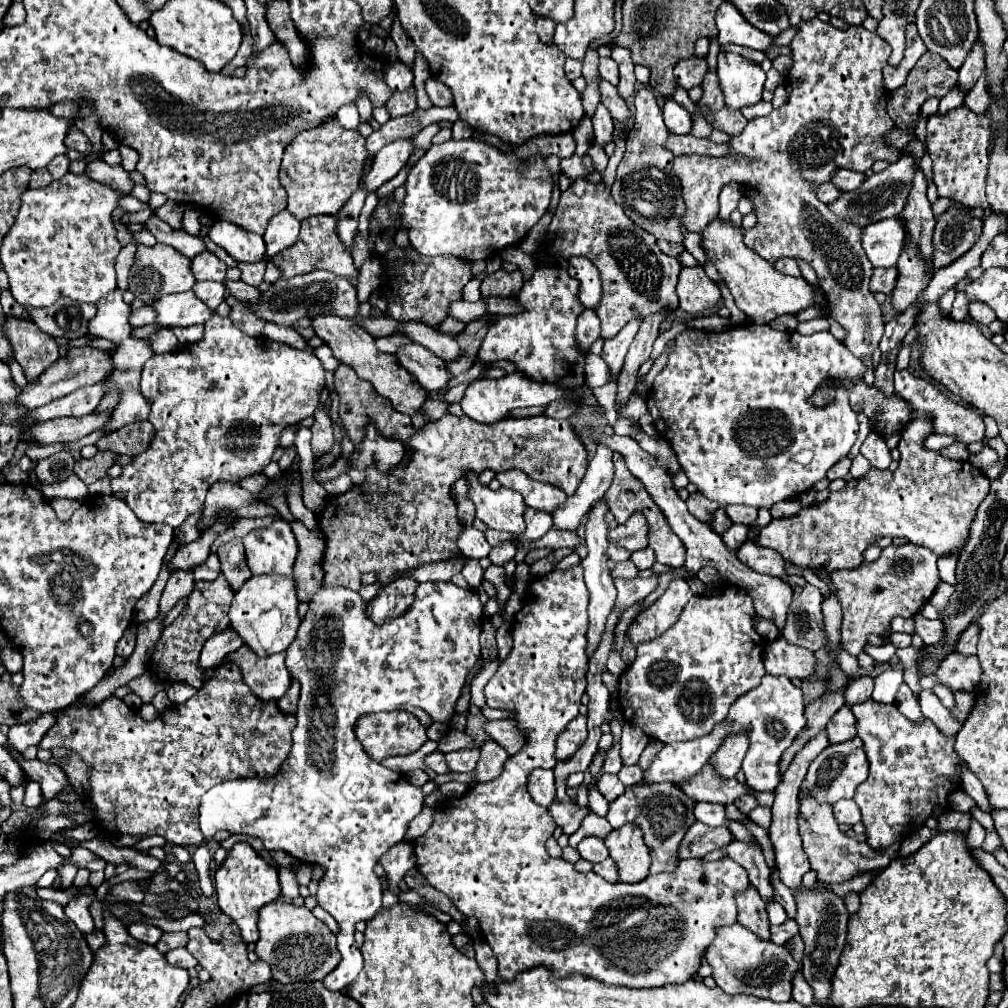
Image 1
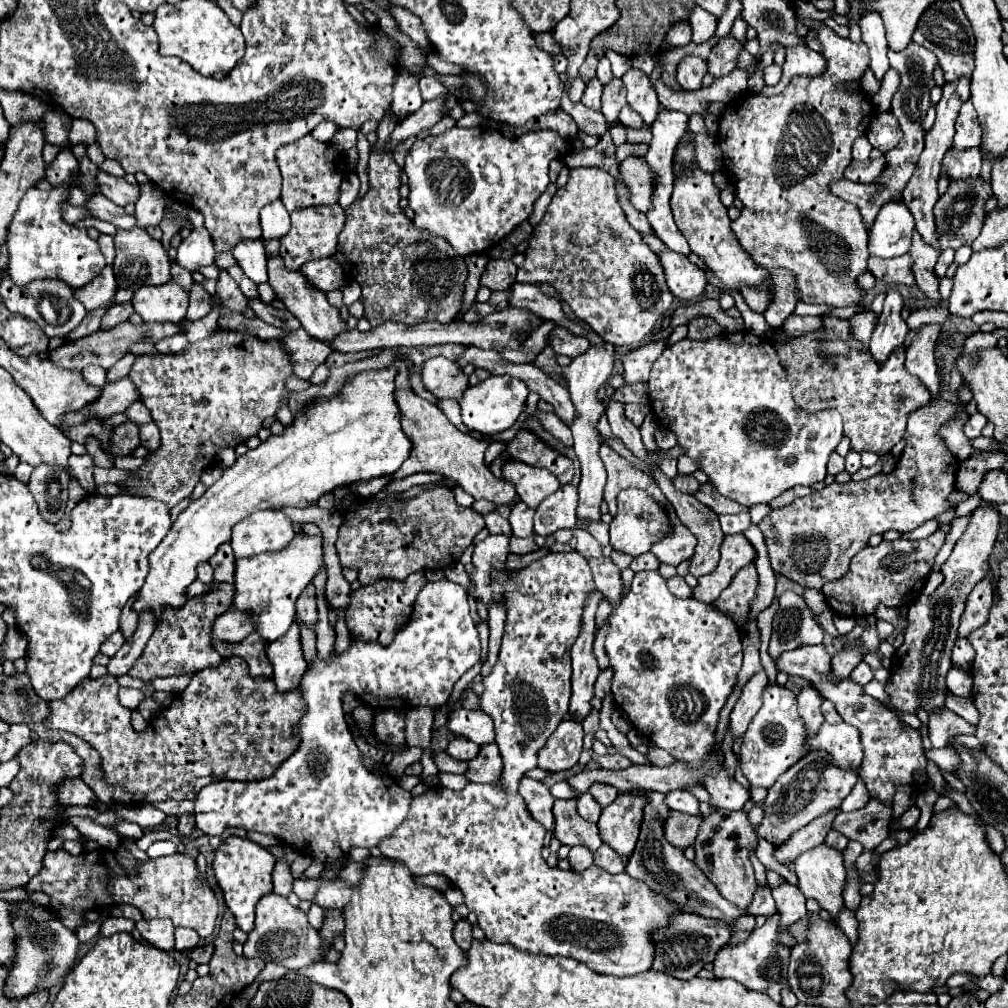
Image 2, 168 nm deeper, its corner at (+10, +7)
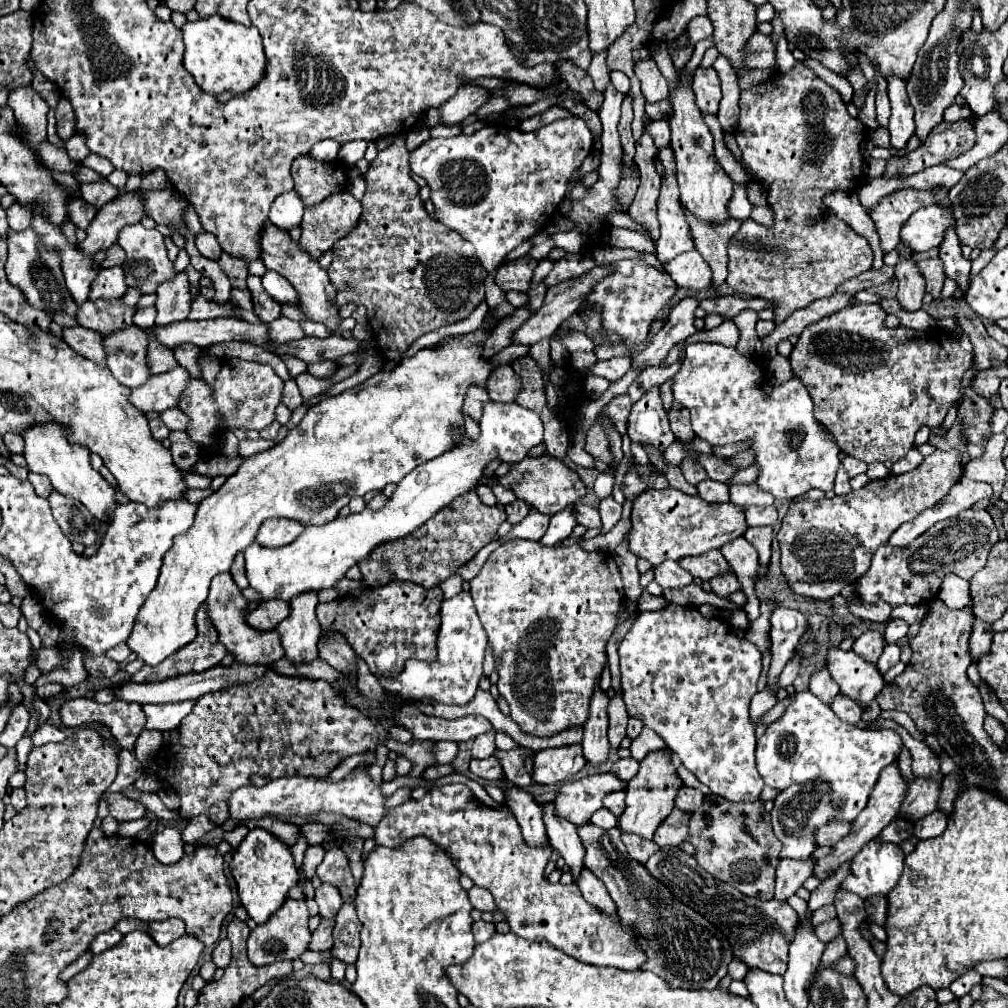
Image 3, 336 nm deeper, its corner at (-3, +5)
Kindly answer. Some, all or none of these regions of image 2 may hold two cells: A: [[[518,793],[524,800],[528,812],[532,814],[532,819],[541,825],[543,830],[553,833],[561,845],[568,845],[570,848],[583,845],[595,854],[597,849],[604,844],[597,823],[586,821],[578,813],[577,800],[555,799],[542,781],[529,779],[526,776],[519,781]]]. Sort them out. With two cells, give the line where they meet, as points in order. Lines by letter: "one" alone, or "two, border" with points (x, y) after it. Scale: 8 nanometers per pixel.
A: two, border (555, 799), (552, 805), (554, 817), (553, 832)

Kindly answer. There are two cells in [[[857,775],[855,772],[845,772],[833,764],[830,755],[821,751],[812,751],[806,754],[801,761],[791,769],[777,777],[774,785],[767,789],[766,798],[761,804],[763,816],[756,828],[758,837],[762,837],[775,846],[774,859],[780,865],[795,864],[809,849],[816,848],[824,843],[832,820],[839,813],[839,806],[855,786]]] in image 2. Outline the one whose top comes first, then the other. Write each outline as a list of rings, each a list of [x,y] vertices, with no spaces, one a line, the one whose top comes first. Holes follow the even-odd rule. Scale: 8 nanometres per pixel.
[[[812,751],[806,754],[806,757],[791,769],[777,777],[775,784],[767,789],[766,798],[761,804],[763,816],[756,828],[758,837],[769,841],[777,848],[805,825],[839,808],[843,799],[854,788],[856,780],[855,772],[845,772],[835,766],[828,753]]]
[[[839,808],[816,818],[811,824],[799,829],[792,837],[782,845],[775,848],[774,859],[780,865],[788,866],[795,864],[797,860],[809,849],[816,848],[824,843],[832,820],[839,813]]]

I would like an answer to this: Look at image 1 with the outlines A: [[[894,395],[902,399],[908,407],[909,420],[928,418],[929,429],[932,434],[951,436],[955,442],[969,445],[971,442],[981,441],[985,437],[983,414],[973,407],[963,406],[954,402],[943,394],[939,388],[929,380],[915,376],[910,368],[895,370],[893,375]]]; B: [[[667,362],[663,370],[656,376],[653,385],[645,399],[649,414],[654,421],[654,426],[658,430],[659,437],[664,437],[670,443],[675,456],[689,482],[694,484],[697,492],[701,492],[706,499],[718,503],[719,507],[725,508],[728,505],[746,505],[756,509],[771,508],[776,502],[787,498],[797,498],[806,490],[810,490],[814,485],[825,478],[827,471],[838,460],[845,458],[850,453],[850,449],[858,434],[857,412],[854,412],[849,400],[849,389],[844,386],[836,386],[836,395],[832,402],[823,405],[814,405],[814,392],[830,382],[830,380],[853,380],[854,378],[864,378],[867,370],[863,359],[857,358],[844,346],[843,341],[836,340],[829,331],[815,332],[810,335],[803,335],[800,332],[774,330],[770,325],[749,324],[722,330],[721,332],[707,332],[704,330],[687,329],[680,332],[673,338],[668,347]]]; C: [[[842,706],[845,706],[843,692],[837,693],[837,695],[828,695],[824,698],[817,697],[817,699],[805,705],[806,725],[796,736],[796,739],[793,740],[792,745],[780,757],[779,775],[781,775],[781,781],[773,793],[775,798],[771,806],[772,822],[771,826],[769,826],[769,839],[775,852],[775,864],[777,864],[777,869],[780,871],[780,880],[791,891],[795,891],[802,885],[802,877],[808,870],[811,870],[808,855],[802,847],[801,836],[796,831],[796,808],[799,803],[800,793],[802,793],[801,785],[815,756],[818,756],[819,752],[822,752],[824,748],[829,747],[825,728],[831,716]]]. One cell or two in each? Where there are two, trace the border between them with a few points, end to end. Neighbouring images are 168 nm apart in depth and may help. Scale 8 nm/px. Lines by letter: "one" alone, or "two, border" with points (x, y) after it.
A: one
B: one
C: two, border (824, 731), (814, 735), (794, 755), (793, 760), (782, 775)

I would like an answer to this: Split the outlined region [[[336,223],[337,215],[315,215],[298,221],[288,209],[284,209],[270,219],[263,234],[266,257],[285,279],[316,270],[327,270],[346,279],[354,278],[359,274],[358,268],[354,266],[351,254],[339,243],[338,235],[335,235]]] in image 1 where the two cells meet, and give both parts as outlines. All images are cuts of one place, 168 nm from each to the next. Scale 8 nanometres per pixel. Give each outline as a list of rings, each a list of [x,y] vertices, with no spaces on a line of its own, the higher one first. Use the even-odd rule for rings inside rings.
[[[288,209],[273,216],[263,234],[266,257],[271,260],[275,254],[296,243],[300,229],[301,221],[298,221]]]
[[[315,215],[301,220],[301,229],[298,240],[282,252],[275,254],[270,262],[279,269],[281,277],[288,279],[293,276],[308,274],[316,270],[327,270],[346,279],[356,277],[358,268],[354,266],[354,260],[350,253],[339,243],[338,235],[335,235],[337,215]]]

